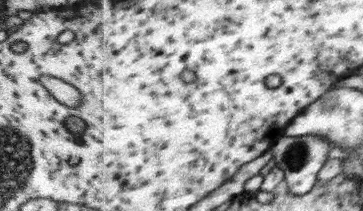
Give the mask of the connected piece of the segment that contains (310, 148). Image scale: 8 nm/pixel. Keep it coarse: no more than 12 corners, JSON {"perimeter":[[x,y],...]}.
{"perimeter":[[284,135],[271,148],[285,186],[308,194],[330,158],[321,136]]}

